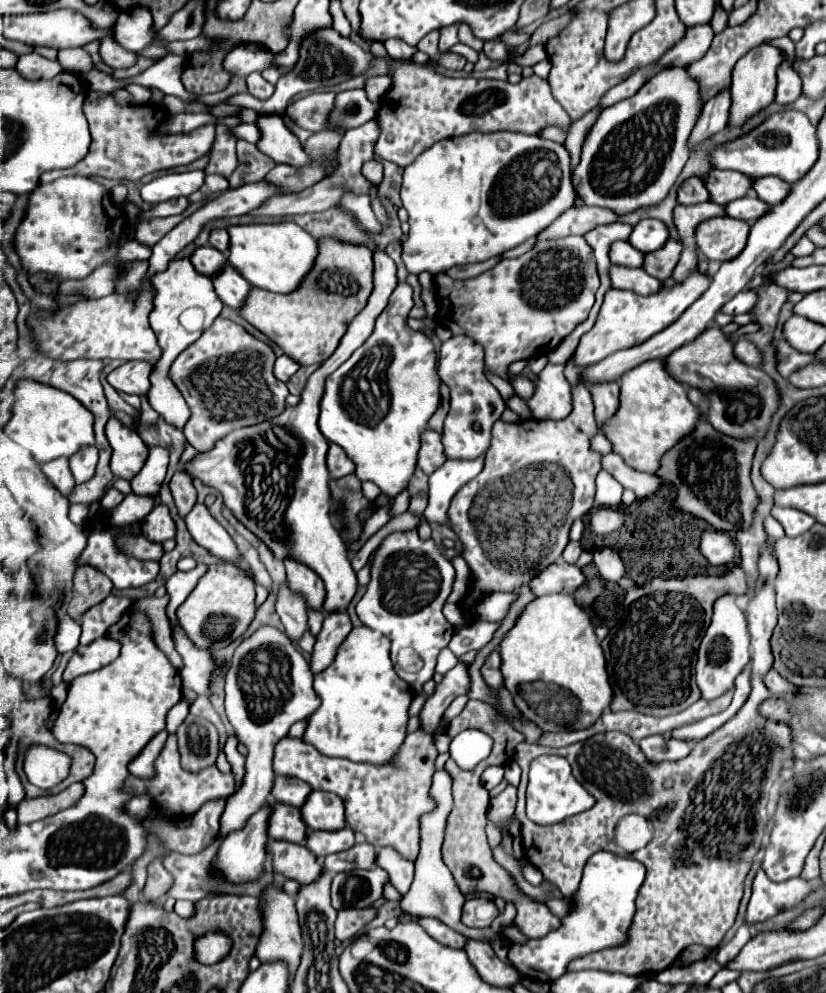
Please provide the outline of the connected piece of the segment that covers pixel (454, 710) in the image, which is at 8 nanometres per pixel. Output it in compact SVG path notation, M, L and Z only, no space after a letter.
M460 696L460 698L456 698L450 706L448 706L448 710L444 712L444 716L442 718L448 718L448 720L452 720L454 716L458 716L460 712L462 712L462 708L464 708L464 704L468 702L468 698L466 696Z

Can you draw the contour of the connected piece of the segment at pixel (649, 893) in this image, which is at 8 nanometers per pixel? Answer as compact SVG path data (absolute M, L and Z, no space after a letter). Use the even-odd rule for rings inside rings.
M756 582L754 596L748 600L744 610L752 636L750 698L732 720L700 740L690 756L676 762L650 764L640 746L634 744L628 734L618 730L594 734L592 738L566 748L544 748L526 742L516 746L514 762L518 762L522 768L516 816L522 824L524 856L544 874L546 882L552 882L562 892L562 896L572 896L578 890L582 870L592 854L608 850L608 846L616 846L614 828L622 816L636 812L648 818L654 828L652 840L644 848L628 854L634 860L644 862L646 880L636 898L636 914L628 928L626 944L586 954L584 958L570 962L566 972L604 970L626 976L658 974L660 970L670 968L680 952L690 944L716 948L736 920L744 878L752 866L752 862L746 862L746 856L754 856L760 850L764 826L768 822L766 806L770 788L778 780L782 768L792 764L790 726L766 720L758 712L758 706L772 696L762 682L762 674L772 668L770 636L778 622L772 584ZM542 754L564 756L570 762L576 780L596 798L594 808L566 818L554 826L538 826L528 820L524 810L528 766ZM666 780L674 780L674 784L666 788ZM692 794L704 794L704 808L694 806ZM708 860L716 860L716 864L712 862L710 868ZM732 862L744 862L744 874L732 874ZM714 872L718 888L714 890L714 900L720 908L710 912L706 910L704 914L704 874Z

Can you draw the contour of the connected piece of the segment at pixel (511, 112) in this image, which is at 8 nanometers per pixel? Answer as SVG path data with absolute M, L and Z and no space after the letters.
M372 42L370 52L372 56L384 58L388 62L388 76L392 78L392 86L382 96L380 110L376 114L380 136L374 144L374 154L382 160L408 166L418 154L444 138L496 130L536 134L544 126L568 128L572 122L560 104L554 102L550 86L544 78L532 76L520 80L518 84L500 80L448 78L432 68L432 60L426 64L414 64L408 60L390 58L382 42Z

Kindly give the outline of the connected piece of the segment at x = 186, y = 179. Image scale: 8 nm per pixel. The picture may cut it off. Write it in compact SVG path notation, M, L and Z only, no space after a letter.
M194 170L194 172L182 172L182 174L166 174L150 184L144 184L140 188L140 196L148 204L160 204L178 196L190 196L192 192L200 190L204 184L204 172Z

